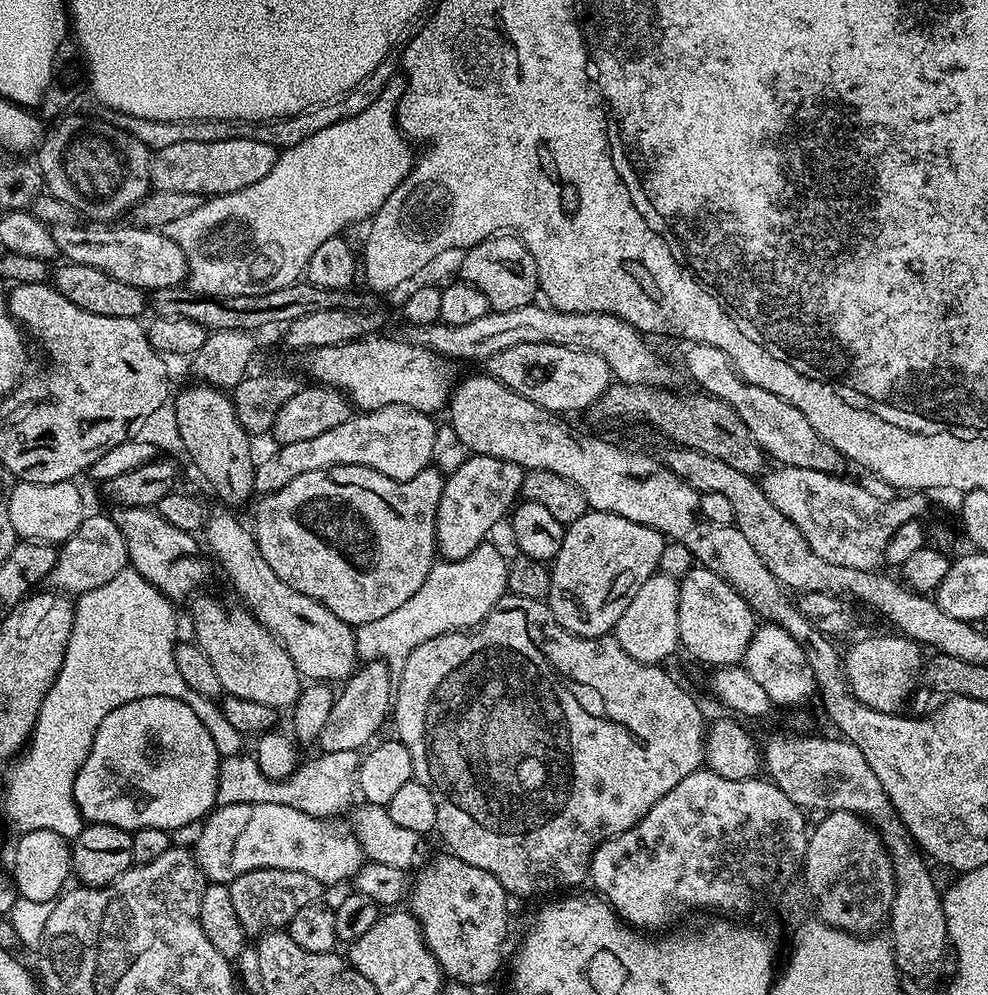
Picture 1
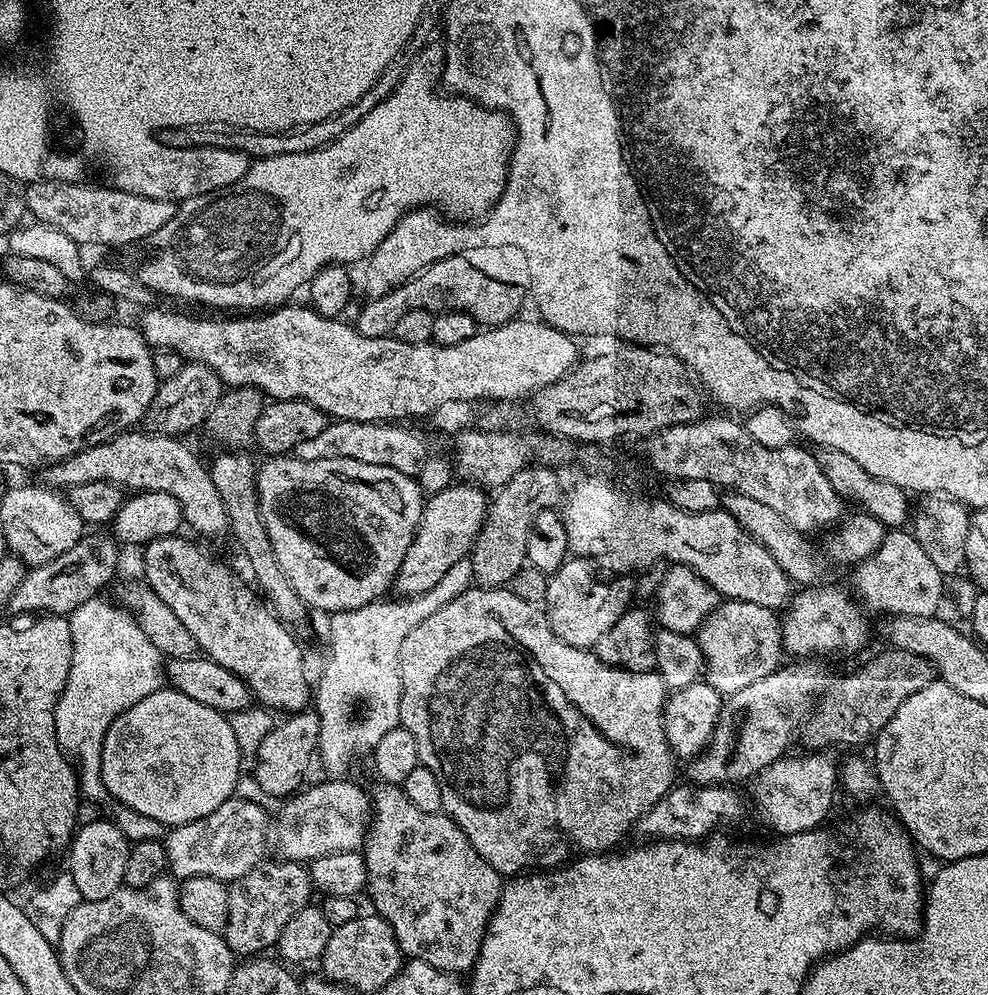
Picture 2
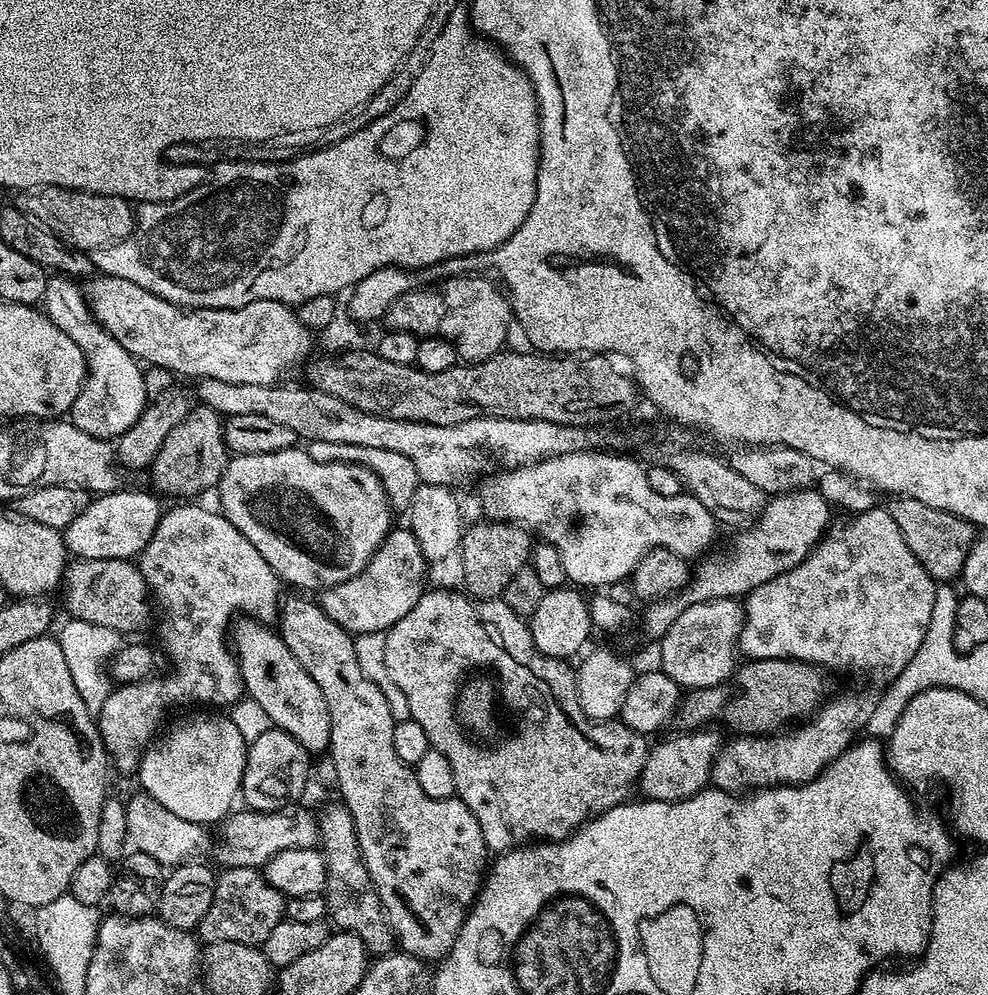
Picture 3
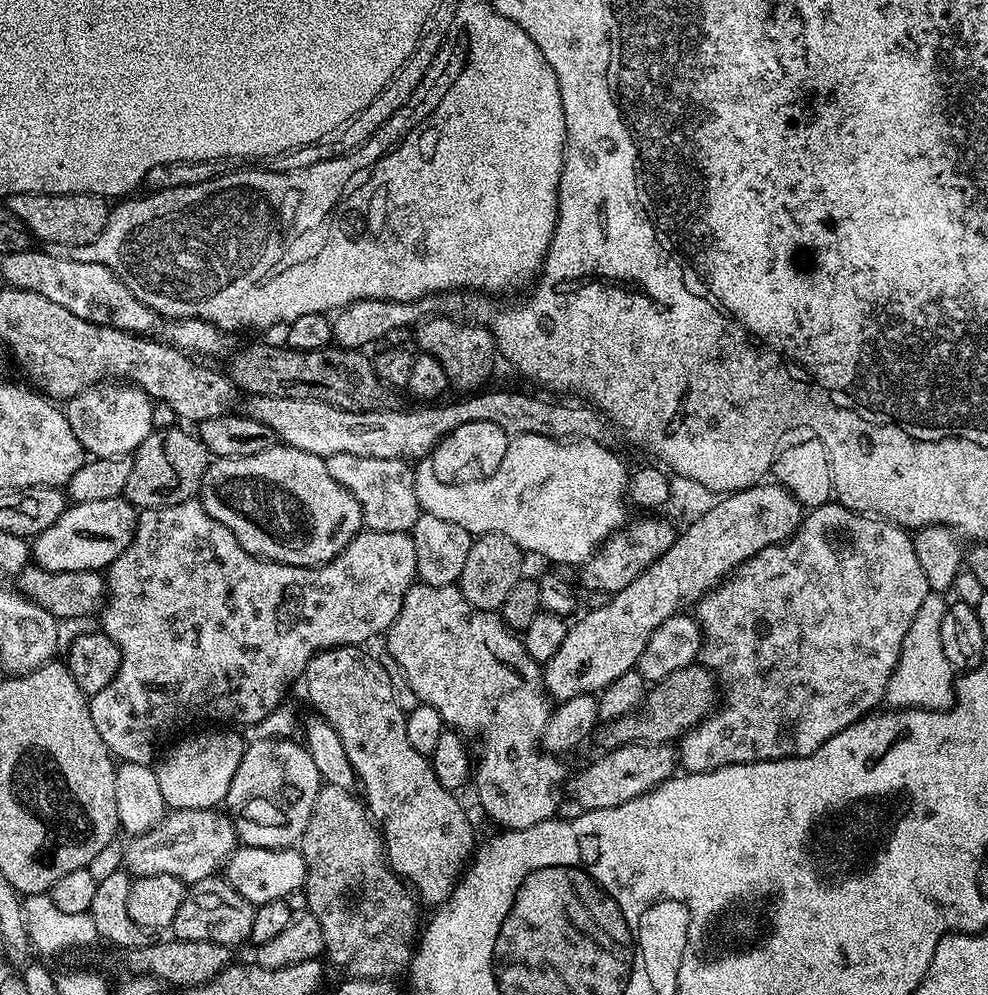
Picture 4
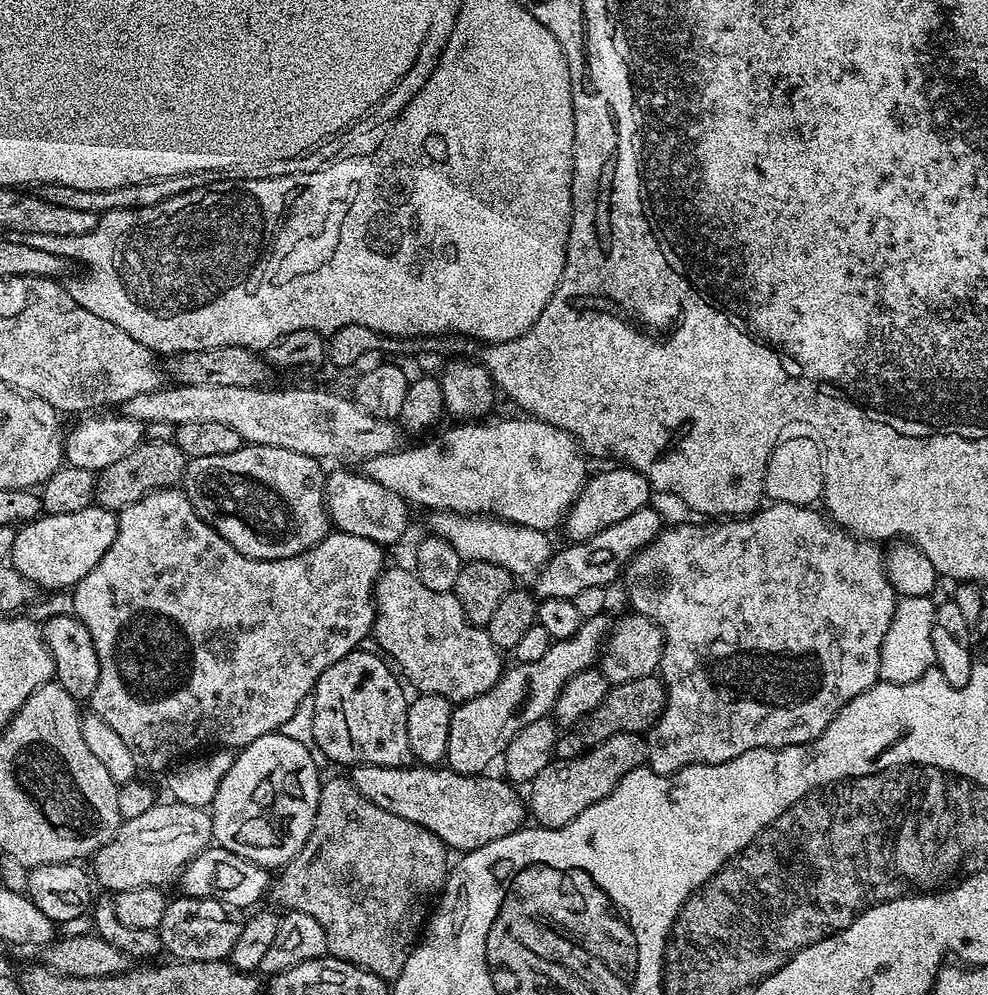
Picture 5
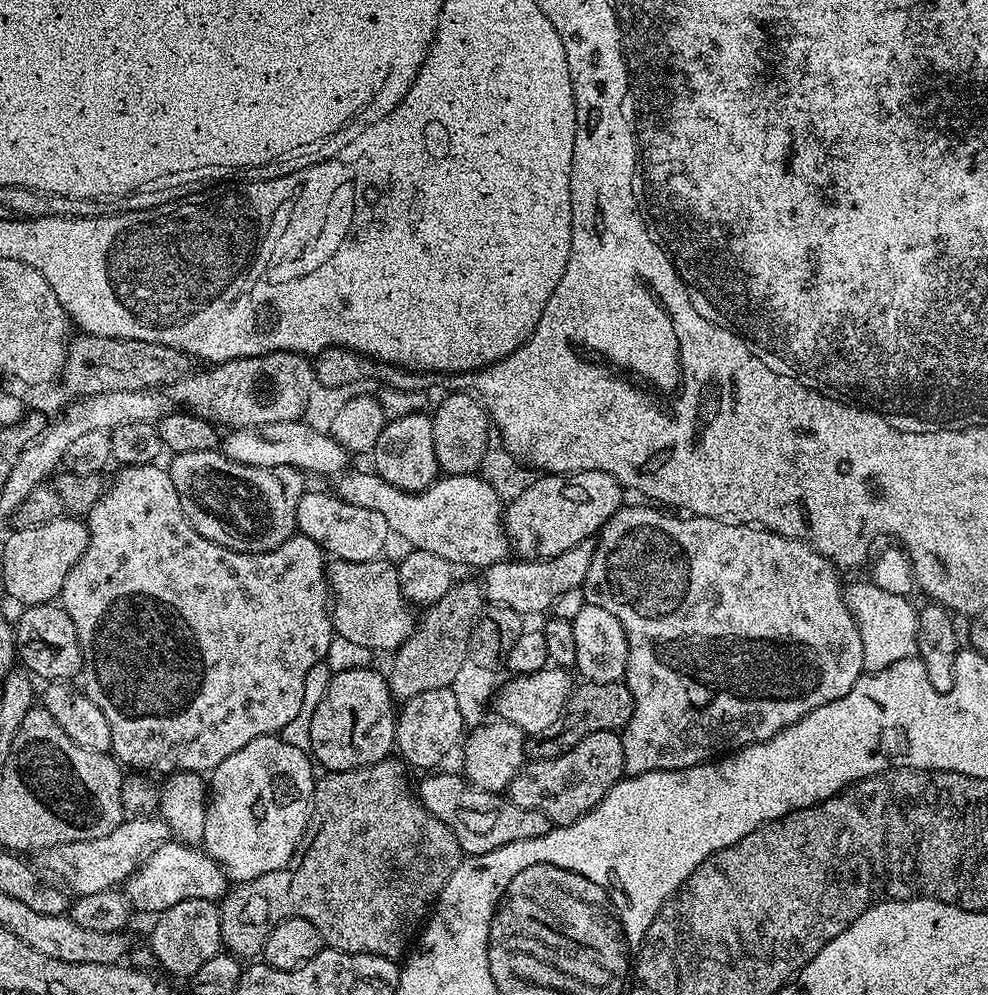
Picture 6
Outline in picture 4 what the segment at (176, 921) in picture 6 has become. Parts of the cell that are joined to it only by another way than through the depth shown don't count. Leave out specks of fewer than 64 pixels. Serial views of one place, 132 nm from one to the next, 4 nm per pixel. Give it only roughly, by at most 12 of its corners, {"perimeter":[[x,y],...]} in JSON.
{"perimeter":[[223,875],[185,891],[170,932],[235,946],[256,908]]}

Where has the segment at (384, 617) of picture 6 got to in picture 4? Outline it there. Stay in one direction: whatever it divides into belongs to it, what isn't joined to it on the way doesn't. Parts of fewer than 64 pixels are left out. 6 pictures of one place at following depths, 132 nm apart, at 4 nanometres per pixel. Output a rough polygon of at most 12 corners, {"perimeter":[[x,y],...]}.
{"perimeter":[[419,582],[386,633],[411,695],[480,743],[504,830],[557,815],[546,672],[496,612]]}

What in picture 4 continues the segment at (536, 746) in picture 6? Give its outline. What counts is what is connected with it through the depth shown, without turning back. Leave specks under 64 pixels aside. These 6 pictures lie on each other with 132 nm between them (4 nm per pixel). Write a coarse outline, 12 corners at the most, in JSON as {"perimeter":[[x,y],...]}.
{"perimeter":[[697,662],[655,681],[634,711],[603,721],[600,750],[672,744],[717,704]]}

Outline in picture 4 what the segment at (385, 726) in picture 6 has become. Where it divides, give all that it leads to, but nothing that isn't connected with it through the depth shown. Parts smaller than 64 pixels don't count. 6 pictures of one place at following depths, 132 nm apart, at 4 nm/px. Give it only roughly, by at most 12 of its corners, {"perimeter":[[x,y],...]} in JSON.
{"perimeter":[[360,646],[310,658],[388,865],[445,904],[478,839]]}

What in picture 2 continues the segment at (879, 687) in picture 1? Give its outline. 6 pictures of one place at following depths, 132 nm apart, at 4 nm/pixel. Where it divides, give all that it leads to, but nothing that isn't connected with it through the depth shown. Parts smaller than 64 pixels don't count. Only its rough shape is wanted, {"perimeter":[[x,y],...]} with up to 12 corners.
{"perimeter":[[785,663],[723,701],[687,783],[736,786],[789,751],[828,672]]}

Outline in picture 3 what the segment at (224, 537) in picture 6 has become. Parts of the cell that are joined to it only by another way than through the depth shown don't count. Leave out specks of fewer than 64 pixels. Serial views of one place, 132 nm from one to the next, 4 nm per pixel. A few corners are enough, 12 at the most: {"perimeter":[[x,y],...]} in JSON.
{"perimeter":[[303,447],[232,456],[219,511],[285,585],[354,578],[378,477]]}

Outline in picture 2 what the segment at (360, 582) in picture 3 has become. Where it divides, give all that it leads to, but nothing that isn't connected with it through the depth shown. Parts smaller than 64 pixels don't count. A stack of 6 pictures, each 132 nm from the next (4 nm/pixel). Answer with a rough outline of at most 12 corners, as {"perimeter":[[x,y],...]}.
{"perimeter":[[485,489],[431,493],[396,575],[424,594],[465,559],[484,525]]}

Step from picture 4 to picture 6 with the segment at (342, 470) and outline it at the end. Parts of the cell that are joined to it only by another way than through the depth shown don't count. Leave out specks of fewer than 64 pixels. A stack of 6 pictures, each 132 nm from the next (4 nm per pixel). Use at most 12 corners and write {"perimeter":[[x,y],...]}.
{"perimeter":[[305,490],[299,535],[329,557],[375,560],[388,544],[378,510]]}

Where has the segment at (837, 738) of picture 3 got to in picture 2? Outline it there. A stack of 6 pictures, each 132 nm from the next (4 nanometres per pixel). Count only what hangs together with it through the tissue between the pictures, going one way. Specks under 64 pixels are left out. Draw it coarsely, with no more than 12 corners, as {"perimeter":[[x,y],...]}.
{"perimeter":[[824,750],[775,760],[751,781],[773,833],[825,823],[838,760]]}

